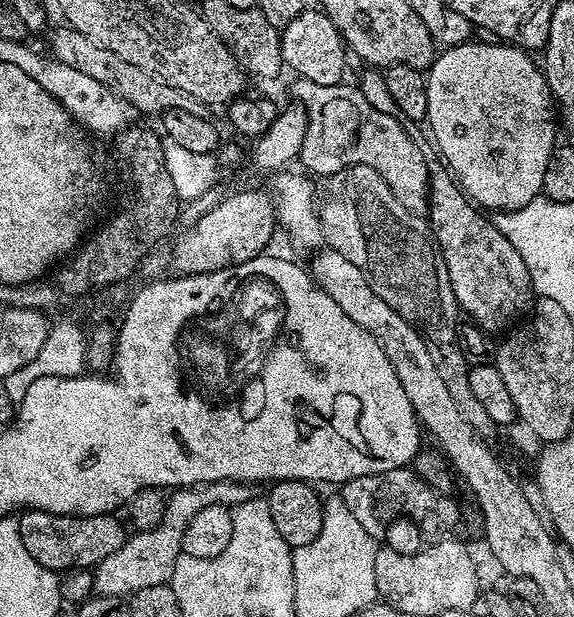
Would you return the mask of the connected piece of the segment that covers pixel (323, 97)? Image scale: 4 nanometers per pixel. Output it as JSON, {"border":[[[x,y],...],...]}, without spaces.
{"border":[[[301,77],[296,82],[294,94],[307,114],[307,132],[300,155],[300,162],[307,166],[305,169],[311,175],[325,176],[349,166],[367,166],[388,184],[404,208],[413,214],[425,215],[430,196],[431,163],[420,152],[418,142],[410,139],[407,127],[395,115],[372,108],[357,85],[325,87]]]}

